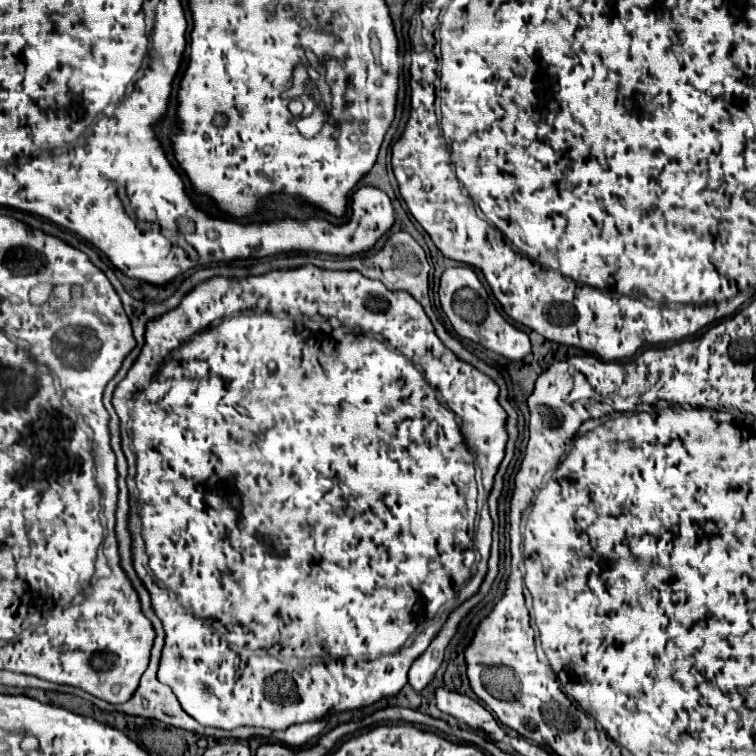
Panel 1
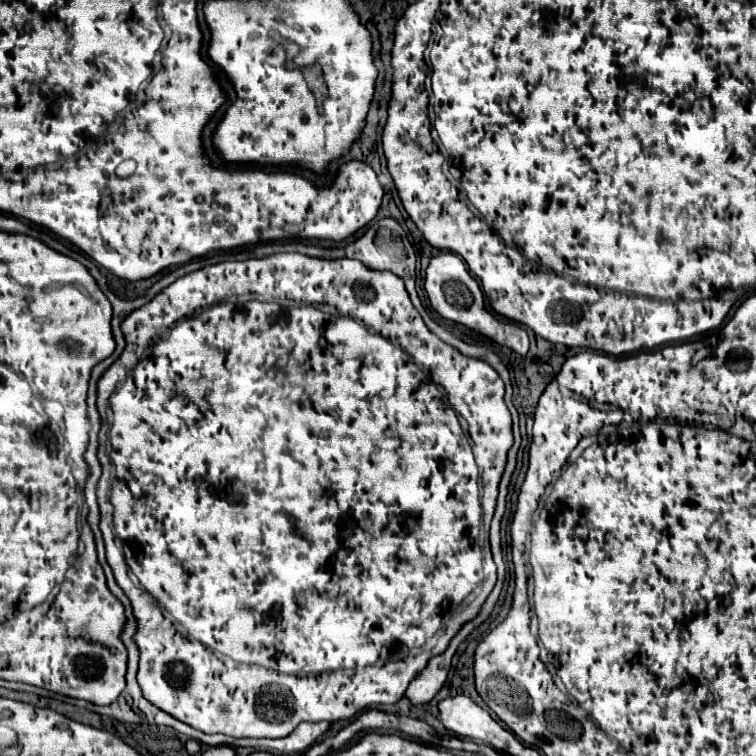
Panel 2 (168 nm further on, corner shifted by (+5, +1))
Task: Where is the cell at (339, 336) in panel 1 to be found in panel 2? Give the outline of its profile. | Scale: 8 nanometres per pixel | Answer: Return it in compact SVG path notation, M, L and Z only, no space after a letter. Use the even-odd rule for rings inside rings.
M275 253L275 255L267 255L267 257L261 257L261 259L245 259L245 261L225 261L225 263L217 263L217 265L207 265L207 267L203 267L203 269L199 269L199 271L193 271L193 273L187 273L187 275L183 275L183 277L179 277L179 279L177 279L177 281L175 281L175 283L171 283L171 285L169 285L169 287L165 287L165 289L163 289L163 291L161 291L161 293L157 293L157 295L155 295L155 297L153 297L153 299L151 299L151 301L149 301L149 303L147 303L147 305L143 305L143 307L139 307L139 309L135 309L135 311L133 311L133 313L131 313L131 315L127 315L127 321L123 321L123 335L125 335L125 341L127 341L127 345L125 345L125 351L123 351L123 353L121 353L121 357L119 357L119 359L117 359L117 361L115 361L115 363L113 363L113 365L111 365L111 367L109 367L109 369L107 369L107 371L105 371L105 373L103 373L103 375L101 375L101 379L99 379L99 381L97 381L97 409L99 409L99 415L100 415L100 416L101 416L101 417L103 417L103 424L102 424L102 427L101 427L101 430L100 430L100 431L99 431L99 449L98 449L98 451L97 451L97 453L99 453L99 455L97 455L97 459L99 459L99 463L101 463L101 469L103 469L103 473L101 473L101 479L99 479L99 483L97 483L97 501L99 501L99 511L101 511L101 521L99 521L99 529L101 529L101 533L103 533L103 541L105 541L105 555L107 555L107 563L109 563L109 567L111 567L111 569L113 569L113 577L115 577L115 581L117 581L117 585L119 585L119 587L121 587L121 589L123 589L123 591L125 591L125 595L127 595L127 597L129 597L129 601L131 601L131 607L133 607L133 615L135 615L135 619L137 619L137 631L135 631L135 635L133 635L133 641L135 641L135 645L137 645L137 649L139 649L139 671L137 671L137 681L139 681L139 687L141 687L141 689L143 689L143 697L147 697L147 701L151 701L151 703L153 703L153 705L155 705L155 707L159 707L159 709L163 709L163 711L165 711L165 713L169 713L169 715L171 715L171 717L175 717L175 719L179 719L179 721L183 721L183 723L187 723L187 725L191 725L191 727L195 727L195 729L199 729L199 731L203 731L203 733L223 733L223 735L231 735L231 737L267 737L267 739L279 739L279 737L287 737L287 735L291 735L291 733L293 733L293 731L295 731L295 727L297 727L297 725L299 725L299 723L303 723L303 721L313 721L313 723L315 723L315 721L329 721L329 723L333 723L333 721L339 721L339 719L351 719L351 717L353 717L353 715L355 715L355 713L359 713L359 711L361 711L361 709L365 709L365 707L369 707L369 705L393 705L393 703L397 703L397 701L399 701L399 699L401 699L401 697L403 697L403 695L405 695L405 691L407 691L407 687L409 687L409 683L411 683L411 681L413 681L413 679L415 679L415 677L417 677L417 675L419 675L419 673L421 673L421 671L423 671L423 669L425 669L425 667L427 667L427 661L429 661L429 659L431 659L431 657L435 657L435 655L439 655L439 653L443 653L443 651L445 651L445 649L447 649L447 645L449 645L449 641L451 641L451 637L455 637L455 633L457 633L457 631L459 631L459 629L461 629L461 627L463 627L463 625L465 625L465 623L467 623L467 621L471 621L471 619L475 619L475 617L477 617L477 615L479 615L479 611L481 611L481 607L483 607L483 601L486 601L486 599L487 599L487 597L488 597L488 595L489 595L489 594L490 594L490 592L491 592L491 591L492 591L492 589L493 589L493 588L494 588L494 585L495 585L495 582L496 582L496 580L497 580L497 574L496 574L496 573L497 573L497 572L496 572L496 571L497 571L497 568L496 568L496 565L495 565L495 563L494 563L494 561L493 561L493 557L492 557L492 553L491 553L491 549L490 549L490 544L489 544L489 539L488 539L488 537L489 537L489 530L490 530L490 523L491 523L491 520L492 520L492 517L493 517L493 515L494 515L494 512L495 512L495 508L496 508L496 503L497 503L497 497L498 497L498 493L499 493L499 490L498 490L498 486L499 486L499 483L500 483L500 481L501 481L501 477L503 477L503 471L505 471L505 465L507 465L507 451L509 451L509 449L511 449L511 445L513 445L513 429L511 429L511 413L509 413L509 409L507 409L507 405L505 405L505 401L503 401L503 395L505 395L505 385L503 385L503 381L501 381L501 377L499 377L499 375L497 375L497 371L495 371L495 369L493 369L493 367L491 367L491 365L489 365L489 363L485 363L485 361L481 361L481 359L475 359L475 357L467 357L467 355L463 355L463 353L461 353L461 351L459 351L459 349L455 349L455 347L453 347L453 345L447 345L447 343L445 343L445 341L441 341L441 339L439 339L439 337L437 337L437 335L433 335L433 333L431 333L431 331L429 331L429 329L427 329L427 325L425 325L425 323L423 323L423 319L421 319L421 315L419 315L419 313L417 313L417 311L415 311L415 309L413 309L413 305L411 305L411 299L409 299L409 293L407 293L407 291L405 291L405 285L403 285L403 279L399 279L399 277L397 277L397 275L395 275L395 273L391 273L391 271L373 271L373 269L369 269L369 267L367 267L367 265L363 265L363 263L361 263L361 261L357 261L357 259L347 259L347 257L343 257L343 259L317 259L317 257L307 257L307 255L301 255L301 253ZM245 297L257 297L257 299L259 299L259 301L231 301L231 299L245 299ZM227 301L231 301L231 303L227 303ZM207 307L211 307L211 309L207 309ZM199 309L201 309L201 311L199 311ZM323 309L329 309L329 311L323 311ZM197 311L199 311L199 313L197 313ZM345 311L347 311L347 313L345 313ZM351 311L353 311L353 313L351 313ZM193 313L195 313L195 317L189 317L189 315L193 315ZM163 331L167 331L167 333L163 333ZM375 331L381 331L381 333L375 333ZM383 333L385 333L385 335L383 335ZM161 335L163 335L163 337L161 337ZM155 337L159 337L159 339L157 339L157 343L155 343ZM151 345L153 345L153 347L151 347ZM147 347L151 347L151 349L147 349ZM145 349L147 349L147 353L143 353L143 351L145 351ZM141 355L143 355L143 361L139 361L139 359L141 359ZM137 363L139 363L139 365L137 365ZM133 367L135 367L135 369L133 369ZM129 371L131 371L131 373L129 373ZM125 377L127 377L127 381L125 381ZM433 377L439 377L439 385L437 385L437 383L435 383L435 381L433 381ZM121 381L123 381L123 385L119 385L119 383L121 383ZM117 385L119 385L119 387L117 387ZM115 387L117 387L117 389L115 389ZM113 389L115 389L115 393L113 393ZM111 393L113 393L113 395L111 395ZM109 395L111 395L111 399L109 399ZM107 399L109 399L109 405L111 405L111 411L113 411L113 423L111 423L111 429L110 429L110 424L108 424L108 422L107 422L107 419L105 419L105 411L107 411ZM449 401L451 401L451 403L449 403ZM453 409L455 409L455 411L453 411ZM455 413L459 413L459 415L463 415L463 417L465 417L465 421L467 421L467 423L469 423L469 435L471 435L471 439L473 439L473 443L475 443L475 445L473 445L473 453L475 453L475 459L477 459L477 463L479 463L479 467L481 467L481 471L483 471L483 473L482 473L482 485L483 485L483 493L484 493L484 495L483 495L483 498L481 498L481 497L480 497L480 491L479 491L479 485L477 485L477 481L479 481L479 480L480 480L480 478L479 478L479 474L480 474L480 473L479 473L479 469L477 469L477 463L475 463L475 459L473 459L473 455L471 455L471 445L469 445L469 442L471 442L471 441L470 441L470 437L469 437L469 435L468 435L468 434L467 434L467 433L464 433L464 431L463 431L463 429L461 429L461 423L459 423L459 419L457 419L457 417L455 417ZM108 432L109 432L109 435L108 435ZM108 436L109 436L109 443L111 443L111 453L109 453L109 451L105 451L105 443L107 443L107 441L108 441ZM109 459L111 459L111 463L113 463L113 465L115 465L115 475L117 475L117 479L115 479L115 483L113 483L113 477L115 477L115 475L113 475L113 465L111 465L111 463L109 463ZM111 483L113 483L113 487L111 487ZM109 491L111 491L111 497L109 497ZM109 501L111 501L111 503L109 503ZM111 505L113 505L113 507L111 507ZM111 513L113 513L113 521L111 521ZM481 524L484 524L484 525L483 525L483 526L484 526L484 527L481 527ZM113 527L115 527L115 533L113 533ZM479 527L481 527L481 530L480 530L480 534L479 534ZM379 529L381 529L381 531L379 531ZM115 535L117 535L117 537L115 537ZM477 537L478 537L478 543L477 543ZM119 539L121 539L121 541L119 541ZM121 543L123 543L123 545L121 545ZM479 545L480 545L480 547L479 547ZM481 549L482 549L482 555L481 555ZM123 555L125 555L125 559L123 559ZM125 561L127 561L127 565L129 565L129 569L131 569L131 573L133 573L133 575L135 575L135 577L137 577L137 579L139 579L139 583L141 583L141 585L143 585L143 589L145 589L145 591L147 591L147 593L149 593L149 595L145 595L145 593L143 593L143 589L139 589L139 587L135 587L135 585L133 585L133 583L131 583L131 579L129 579L129 575L127 575L127 567L125 567ZM291 567L293 567L293 569L291 569ZM483 571L484 571L484 573L483 573ZM484 574L485 574L485 575L484 575ZM483 578L484 578L484 579L483 579ZM481 581L482 581L482 582L483 582L483 583L481 583ZM479 583L481 583L481 587L480 587L480 588L479 588L479 591L477 591L477 595L475 595L475 597L473 597L473 595L471 595L471 597L469 597L469 599L467 599L467 601L463 601L463 599L465 599L465 597L467 597L467 595L469 595L469 593L471 593L471 589L475 589L475 587L477 587L477 585L479 585ZM155 601L157 601L157 603L159 603L159 605L157 605L157 603L155 603ZM459 601L463 601L463 603L461 603L461 605L459 605ZM457 605L459 605L459 609L457 609L457 611L455 611L455 613L451 613L451 611L453 611L453 609L455 609L455 607L457 607ZM161 609L163 609L163 611L165 611L165 615L169 615L169 619L167 619L167 617L165 617L165 615L163 615L163 611L161 611ZM447 617L451 617L451 619L449 619L449 621L447 621ZM171 619L173 619L173 621L171 621ZM445 623L447 623L447 625L445 625ZM441 627L443 627L443 629L441 629ZM437 629L439 629L439 633L437 633ZM433 635L435 635L435 645L431 645L431 647L427 647L427 649L423 649L423 647L425 647L425 643L427 643L427 641L429 641L429 639L431 639L431 637L433 637ZM225 659L227 659L227 661L225 661ZM235 663L241 663L241 665L235 665ZM291 679L295 679L295 681L291 681ZM289 693L291 693L291 695L289 695Z

